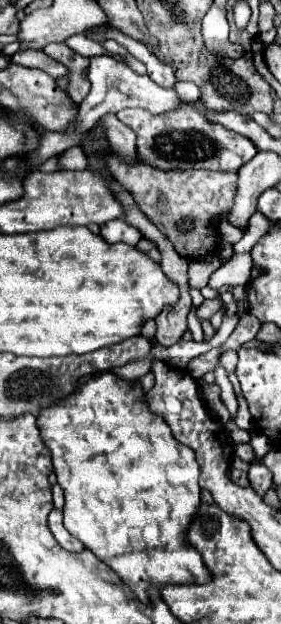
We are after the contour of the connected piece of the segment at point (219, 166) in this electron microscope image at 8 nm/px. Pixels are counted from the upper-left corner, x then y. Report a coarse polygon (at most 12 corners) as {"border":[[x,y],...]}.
{"border":[[191,105],[125,109],[137,157],[163,171],[237,173],[257,155]]}

